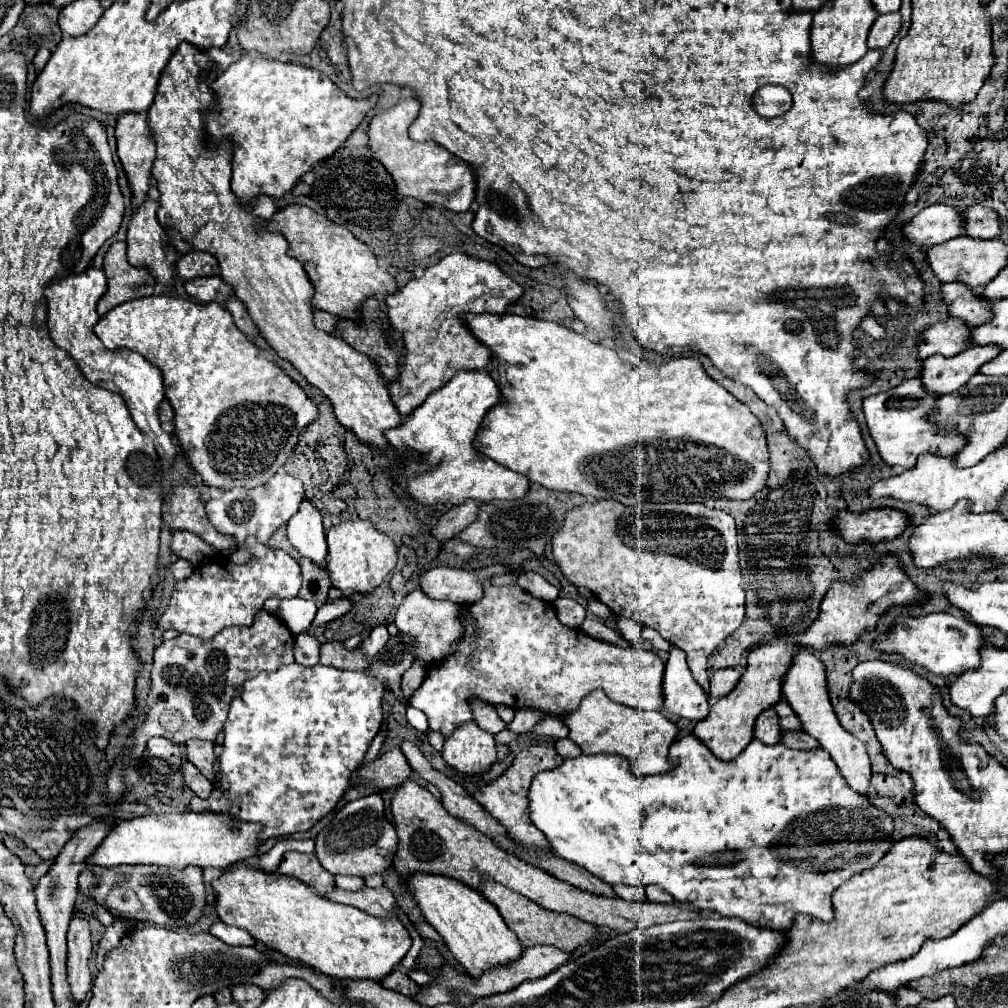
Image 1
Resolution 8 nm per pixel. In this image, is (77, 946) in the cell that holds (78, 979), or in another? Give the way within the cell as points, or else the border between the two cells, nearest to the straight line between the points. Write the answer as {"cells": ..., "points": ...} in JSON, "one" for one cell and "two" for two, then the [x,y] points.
{"cells":"one","points":[[75,964]]}

